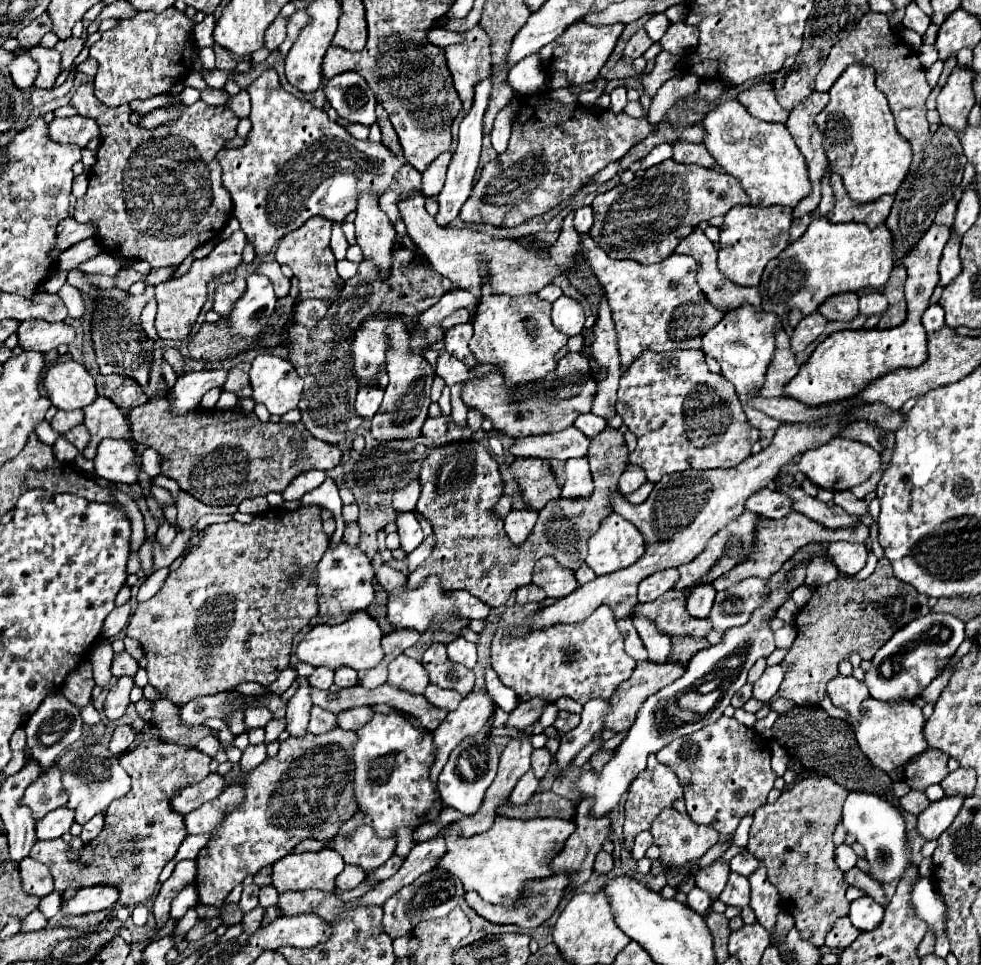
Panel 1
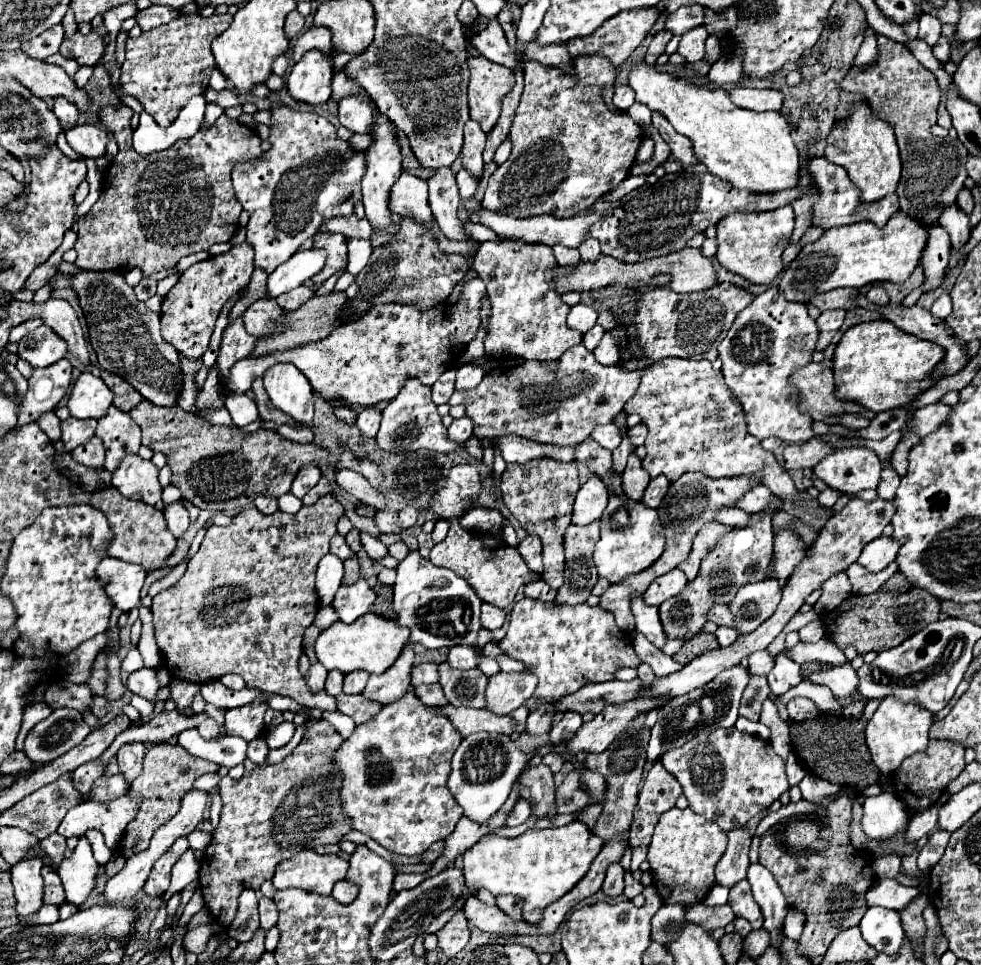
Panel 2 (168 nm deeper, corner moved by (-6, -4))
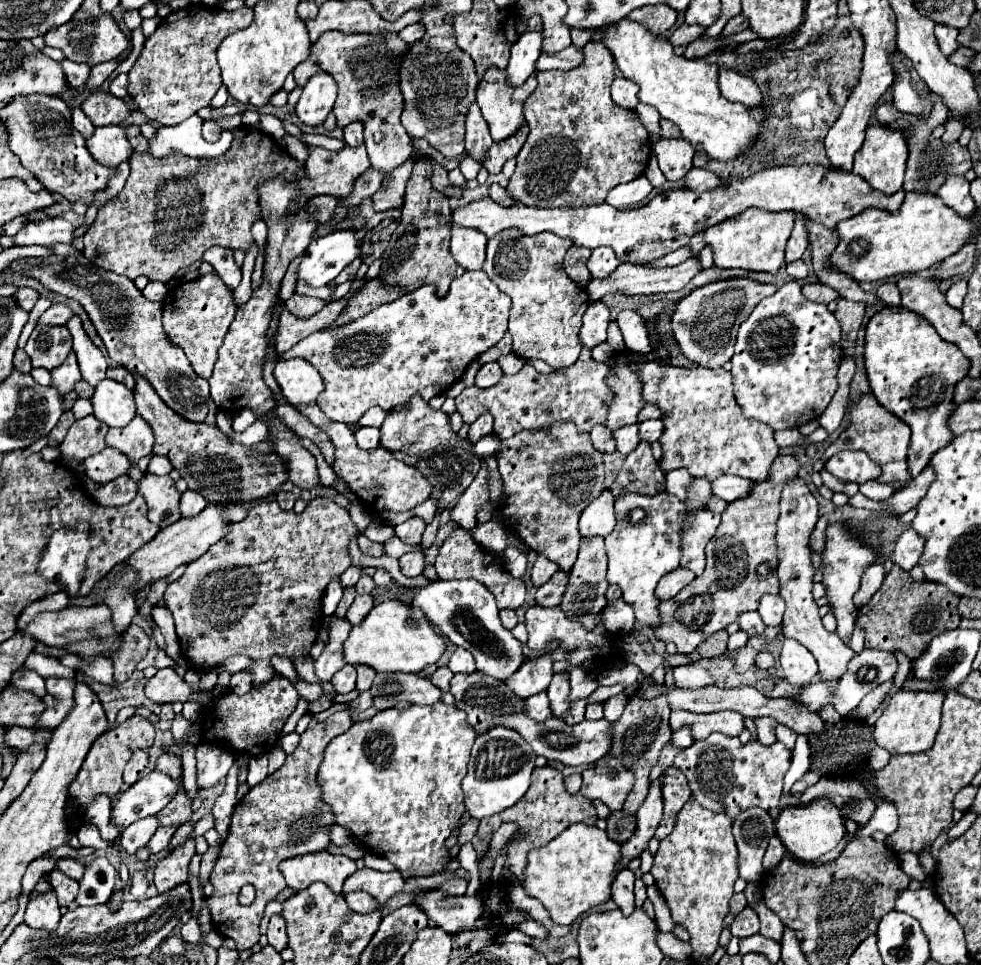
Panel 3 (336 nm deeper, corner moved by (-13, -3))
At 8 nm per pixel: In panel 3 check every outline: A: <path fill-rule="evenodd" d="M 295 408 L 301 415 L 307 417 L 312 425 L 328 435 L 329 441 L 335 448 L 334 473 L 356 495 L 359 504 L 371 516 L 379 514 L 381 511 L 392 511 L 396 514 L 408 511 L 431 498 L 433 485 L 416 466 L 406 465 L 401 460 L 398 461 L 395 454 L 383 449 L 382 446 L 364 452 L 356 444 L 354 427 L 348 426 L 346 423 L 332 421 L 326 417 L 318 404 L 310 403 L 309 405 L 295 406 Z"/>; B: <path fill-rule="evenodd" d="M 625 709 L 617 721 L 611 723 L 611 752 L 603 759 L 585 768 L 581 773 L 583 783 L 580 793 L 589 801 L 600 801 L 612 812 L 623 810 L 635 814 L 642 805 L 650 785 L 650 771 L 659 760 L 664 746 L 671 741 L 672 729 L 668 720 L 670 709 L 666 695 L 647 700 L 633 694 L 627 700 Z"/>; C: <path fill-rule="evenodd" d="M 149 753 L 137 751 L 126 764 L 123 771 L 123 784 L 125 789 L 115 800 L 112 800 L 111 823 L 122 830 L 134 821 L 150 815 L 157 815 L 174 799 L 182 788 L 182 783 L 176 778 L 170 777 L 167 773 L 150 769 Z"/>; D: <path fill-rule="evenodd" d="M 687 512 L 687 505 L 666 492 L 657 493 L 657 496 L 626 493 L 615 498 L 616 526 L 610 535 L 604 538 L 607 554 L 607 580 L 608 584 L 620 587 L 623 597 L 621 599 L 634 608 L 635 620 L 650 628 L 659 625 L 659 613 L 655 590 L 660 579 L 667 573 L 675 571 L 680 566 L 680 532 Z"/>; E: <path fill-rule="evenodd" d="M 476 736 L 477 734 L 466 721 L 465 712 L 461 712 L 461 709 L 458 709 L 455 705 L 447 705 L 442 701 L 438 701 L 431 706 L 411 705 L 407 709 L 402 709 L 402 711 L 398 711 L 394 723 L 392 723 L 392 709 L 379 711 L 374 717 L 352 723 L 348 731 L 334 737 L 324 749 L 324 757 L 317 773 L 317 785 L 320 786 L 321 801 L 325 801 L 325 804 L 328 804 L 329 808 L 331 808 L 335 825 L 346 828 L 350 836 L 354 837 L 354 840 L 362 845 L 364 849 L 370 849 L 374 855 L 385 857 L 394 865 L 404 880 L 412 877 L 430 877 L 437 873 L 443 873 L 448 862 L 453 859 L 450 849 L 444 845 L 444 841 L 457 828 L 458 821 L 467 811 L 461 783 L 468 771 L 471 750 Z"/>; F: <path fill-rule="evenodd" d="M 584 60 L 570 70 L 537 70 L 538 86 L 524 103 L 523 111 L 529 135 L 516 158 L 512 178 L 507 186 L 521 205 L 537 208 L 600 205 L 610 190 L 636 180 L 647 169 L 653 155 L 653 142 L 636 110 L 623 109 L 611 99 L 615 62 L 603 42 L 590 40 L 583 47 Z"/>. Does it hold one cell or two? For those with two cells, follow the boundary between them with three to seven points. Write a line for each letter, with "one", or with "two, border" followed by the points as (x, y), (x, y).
A: one
B: two, border (597, 764), (615, 756), (633, 772), (634, 781), (623, 802), (623, 809)
C: two, border (152, 771), (138, 779), (125, 788)
D: one
E: one
F: one

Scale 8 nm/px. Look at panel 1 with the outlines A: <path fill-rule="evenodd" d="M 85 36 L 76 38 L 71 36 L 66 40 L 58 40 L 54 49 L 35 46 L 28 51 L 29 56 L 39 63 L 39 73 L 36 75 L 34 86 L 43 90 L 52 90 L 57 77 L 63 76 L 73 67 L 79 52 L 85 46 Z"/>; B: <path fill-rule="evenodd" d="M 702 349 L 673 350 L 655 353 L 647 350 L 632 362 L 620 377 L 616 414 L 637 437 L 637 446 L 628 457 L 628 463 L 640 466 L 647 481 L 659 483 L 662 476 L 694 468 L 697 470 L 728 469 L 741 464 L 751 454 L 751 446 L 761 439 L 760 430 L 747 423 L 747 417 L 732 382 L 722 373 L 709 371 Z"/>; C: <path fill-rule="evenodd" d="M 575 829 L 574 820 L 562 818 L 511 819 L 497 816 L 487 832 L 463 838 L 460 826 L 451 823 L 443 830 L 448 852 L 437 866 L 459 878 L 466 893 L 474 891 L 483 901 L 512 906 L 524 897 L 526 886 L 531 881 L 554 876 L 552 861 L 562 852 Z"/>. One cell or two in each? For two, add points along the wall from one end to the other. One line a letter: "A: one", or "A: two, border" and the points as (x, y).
A: two, border (54, 49), (60, 53), (61, 67), (65, 71)
B: one
C: one

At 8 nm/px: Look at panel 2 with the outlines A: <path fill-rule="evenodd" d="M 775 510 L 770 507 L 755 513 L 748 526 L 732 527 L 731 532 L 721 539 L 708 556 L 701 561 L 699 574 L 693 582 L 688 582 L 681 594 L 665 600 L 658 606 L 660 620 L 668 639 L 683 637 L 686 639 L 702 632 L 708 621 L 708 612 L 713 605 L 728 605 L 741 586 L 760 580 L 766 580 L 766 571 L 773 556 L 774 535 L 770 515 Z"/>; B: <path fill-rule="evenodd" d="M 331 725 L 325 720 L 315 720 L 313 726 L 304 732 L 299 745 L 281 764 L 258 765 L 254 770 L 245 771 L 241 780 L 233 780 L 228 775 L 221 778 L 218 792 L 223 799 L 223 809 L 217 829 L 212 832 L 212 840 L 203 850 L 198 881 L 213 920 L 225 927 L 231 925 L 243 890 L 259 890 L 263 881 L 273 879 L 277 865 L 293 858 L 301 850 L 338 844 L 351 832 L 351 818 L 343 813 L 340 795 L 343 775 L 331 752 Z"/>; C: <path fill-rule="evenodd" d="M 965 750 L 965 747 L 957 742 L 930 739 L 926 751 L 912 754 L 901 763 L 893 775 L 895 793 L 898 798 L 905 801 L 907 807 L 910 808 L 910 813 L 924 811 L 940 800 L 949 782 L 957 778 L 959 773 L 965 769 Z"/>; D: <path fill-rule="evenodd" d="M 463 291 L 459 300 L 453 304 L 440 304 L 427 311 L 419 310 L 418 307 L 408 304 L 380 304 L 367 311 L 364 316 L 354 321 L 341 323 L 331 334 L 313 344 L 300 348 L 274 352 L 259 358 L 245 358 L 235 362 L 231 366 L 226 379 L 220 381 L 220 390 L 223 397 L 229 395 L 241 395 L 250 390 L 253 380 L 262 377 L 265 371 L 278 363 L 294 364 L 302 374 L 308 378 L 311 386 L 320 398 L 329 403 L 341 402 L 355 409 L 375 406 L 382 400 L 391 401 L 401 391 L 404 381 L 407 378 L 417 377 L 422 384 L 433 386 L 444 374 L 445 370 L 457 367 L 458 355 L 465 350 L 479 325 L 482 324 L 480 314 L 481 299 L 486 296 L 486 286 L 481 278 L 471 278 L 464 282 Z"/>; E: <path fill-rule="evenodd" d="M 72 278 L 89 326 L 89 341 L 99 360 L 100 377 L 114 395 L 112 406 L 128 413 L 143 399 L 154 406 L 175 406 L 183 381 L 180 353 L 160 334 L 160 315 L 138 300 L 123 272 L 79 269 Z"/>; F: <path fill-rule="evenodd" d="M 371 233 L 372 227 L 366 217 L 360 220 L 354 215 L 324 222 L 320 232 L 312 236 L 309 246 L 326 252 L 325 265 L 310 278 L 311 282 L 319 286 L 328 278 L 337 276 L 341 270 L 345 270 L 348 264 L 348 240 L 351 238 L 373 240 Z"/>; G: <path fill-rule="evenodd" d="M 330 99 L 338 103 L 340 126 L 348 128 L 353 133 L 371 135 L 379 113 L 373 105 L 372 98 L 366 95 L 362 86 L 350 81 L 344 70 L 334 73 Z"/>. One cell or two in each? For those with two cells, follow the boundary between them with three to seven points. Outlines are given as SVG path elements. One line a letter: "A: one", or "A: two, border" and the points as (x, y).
A: one
B: one
C: one
D: one
E: two, border (101, 370), (111, 371), (122, 377), (143, 398)
F: two, border (320, 231), (340, 232), (347, 240)
G: two, border (337, 102), (348, 93), (358, 92), (371, 102)

